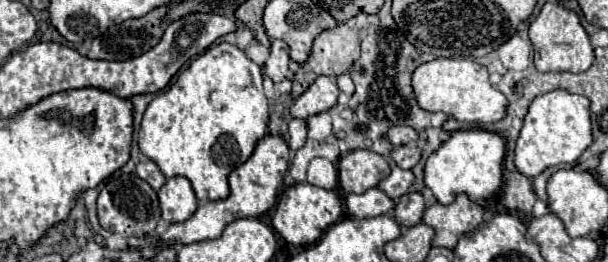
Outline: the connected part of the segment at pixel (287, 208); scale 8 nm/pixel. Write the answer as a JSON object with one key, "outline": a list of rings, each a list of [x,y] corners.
{"outline":[[[294,184],[286,188],[286,192],[280,196],[272,226],[274,230],[290,244],[294,246],[310,246],[318,242],[318,238],[342,216],[342,200],[334,190],[324,190],[314,184]]]}

